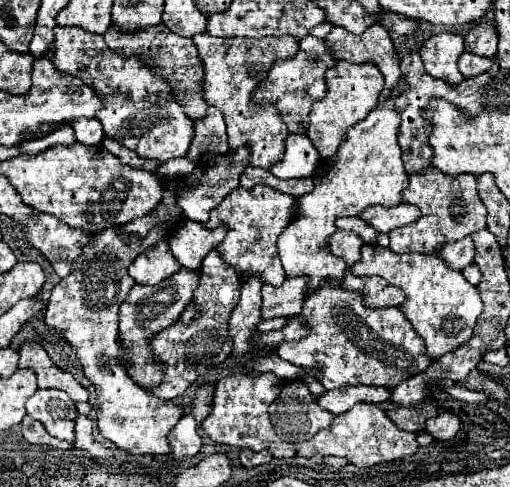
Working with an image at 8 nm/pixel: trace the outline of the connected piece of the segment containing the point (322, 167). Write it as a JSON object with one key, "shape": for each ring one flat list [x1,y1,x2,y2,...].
{"shape":[[400,78,390,96,380,106,372,108,364,120,358,120,346,134,338,152,332,158,320,160,312,180,314,190,298,198,298,218,292,220,278,236,278,254,288,276,308,276,310,292,318,288,322,280,342,280,346,272,346,260,330,254,328,238,338,230,336,220,342,216,360,216,368,206,398,206,402,204,402,192,408,188,408,174,402,166,402,150,398,146,400,114,396,110,396,98,406,90,406,80]]}

